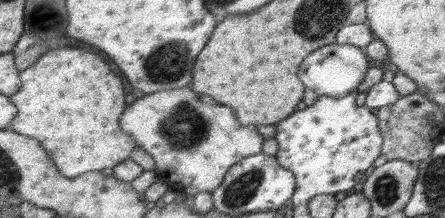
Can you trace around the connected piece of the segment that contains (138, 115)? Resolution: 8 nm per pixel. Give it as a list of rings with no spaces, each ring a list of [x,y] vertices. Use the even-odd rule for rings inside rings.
[[[182,87],[178,91],[158,91],[154,95],[144,95],[130,105],[130,111],[122,115],[122,131],[132,135],[137,146],[152,156],[156,163],[155,172],[160,180],[168,182],[168,177],[174,175],[172,179],[186,179],[190,177],[192,187],[200,185],[201,191],[211,192],[217,189],[229,173],[230,167],[236,166],[241,159],[256,155],[262,151],[261,132],[257,126],[252,124],[248,127],[240,125],[232,107],[218,105],[212,97],[208,95],[196,95],[188,87]],[[200,171],[200,181],[194,183]]]

